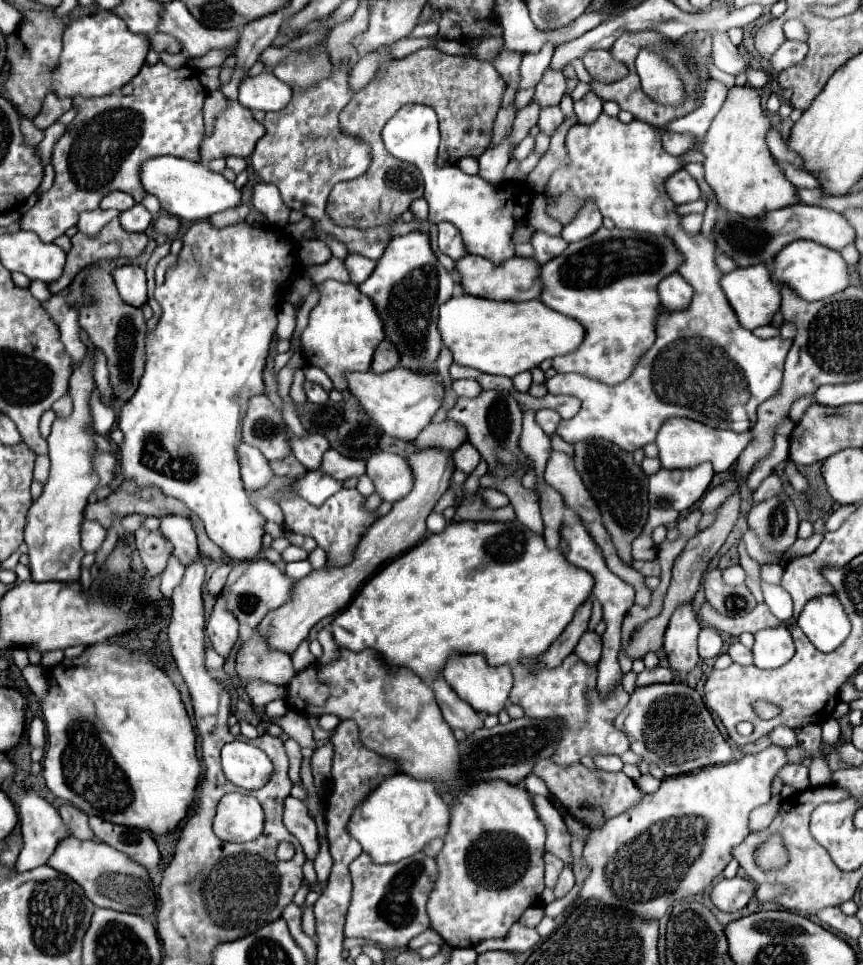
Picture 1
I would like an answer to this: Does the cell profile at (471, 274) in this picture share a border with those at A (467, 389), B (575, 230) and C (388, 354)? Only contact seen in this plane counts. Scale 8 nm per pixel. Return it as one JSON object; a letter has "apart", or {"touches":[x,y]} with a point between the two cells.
{"A":"apart","B":"apart","C":"apart"}

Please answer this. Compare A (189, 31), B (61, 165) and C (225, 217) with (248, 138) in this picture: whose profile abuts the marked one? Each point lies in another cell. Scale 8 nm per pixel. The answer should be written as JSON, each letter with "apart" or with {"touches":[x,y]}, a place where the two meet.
{"A":"apart","B":{"touches":[199,148]},"C":"apart"}

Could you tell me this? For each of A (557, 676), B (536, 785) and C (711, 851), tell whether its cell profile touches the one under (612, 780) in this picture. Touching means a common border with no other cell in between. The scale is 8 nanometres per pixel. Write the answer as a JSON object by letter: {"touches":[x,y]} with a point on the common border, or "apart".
{"A":{"touches":[563,764]},"B":{"touches":[544,782]},"C":{"touches":[621,813]}}

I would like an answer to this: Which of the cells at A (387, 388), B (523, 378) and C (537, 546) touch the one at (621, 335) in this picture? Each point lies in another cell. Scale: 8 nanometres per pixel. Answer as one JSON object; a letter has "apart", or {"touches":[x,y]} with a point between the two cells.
{"A":"apart","B":"apart","C":"apart"}

